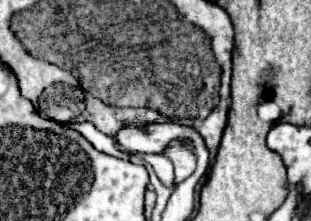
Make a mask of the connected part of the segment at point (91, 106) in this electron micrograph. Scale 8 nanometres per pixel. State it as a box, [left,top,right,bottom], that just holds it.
[75,93,163,135]

